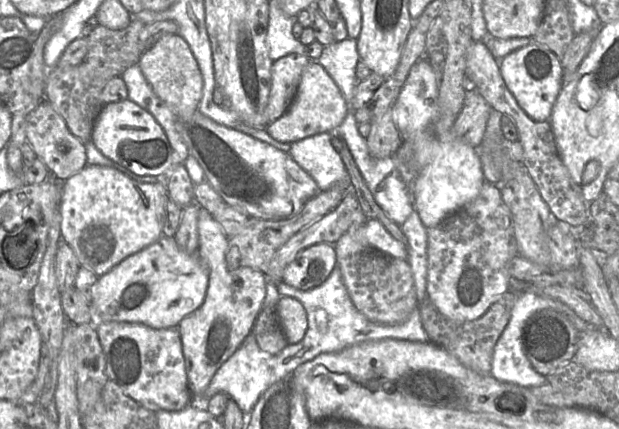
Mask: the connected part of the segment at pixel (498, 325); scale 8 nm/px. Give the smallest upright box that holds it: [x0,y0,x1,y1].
[418,289,517,375]

